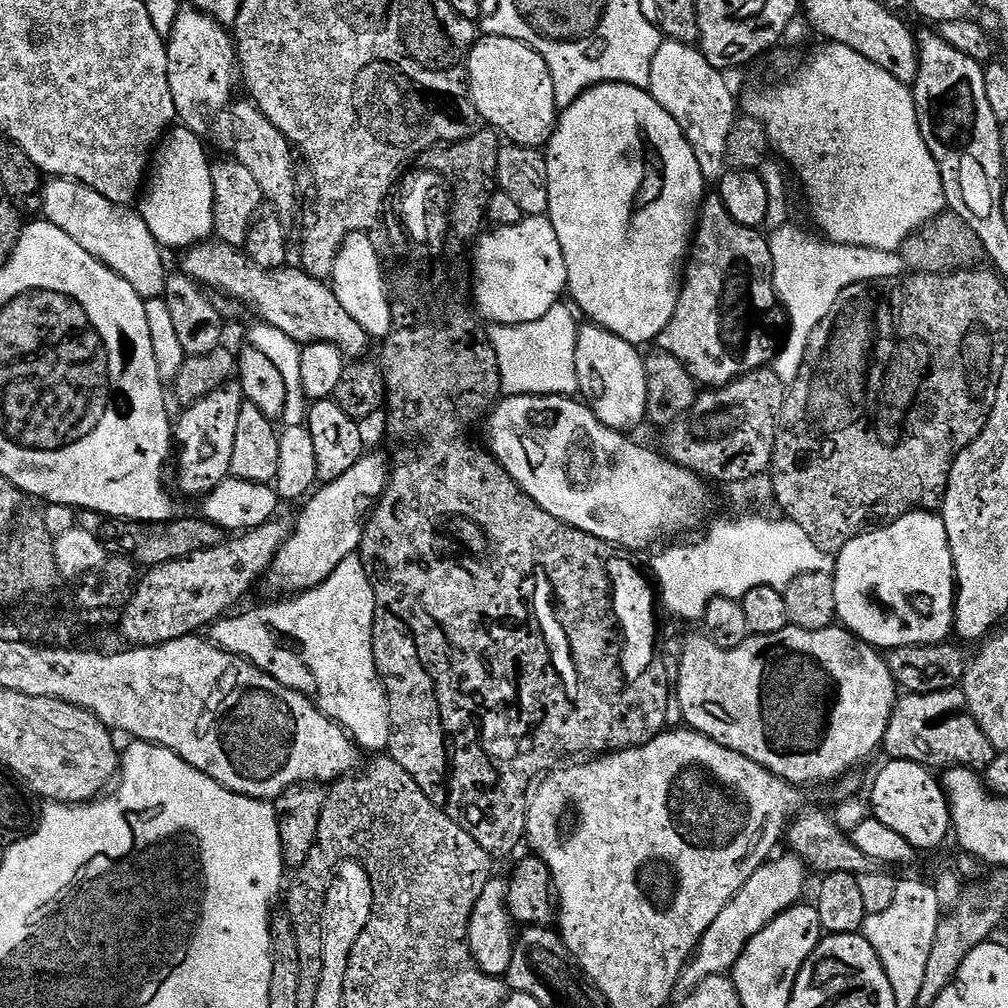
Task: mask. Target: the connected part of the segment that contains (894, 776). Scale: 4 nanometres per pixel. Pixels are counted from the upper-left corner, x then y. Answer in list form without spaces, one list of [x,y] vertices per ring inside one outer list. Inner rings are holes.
[[[889,759],[888,765],[876,776],[872,784],[872,796],[870,795],[870,812],[875,820],[882,822],[882,826],[890,826],[906,842],[910,842],[912,848],[923,850],[923,848],[936,848],[944,839],[949,839],[952,826],[952,811],[948,808],[948,794],[944,790],[943,783],[936,780],[931,771],[923,763],[915,760]]]

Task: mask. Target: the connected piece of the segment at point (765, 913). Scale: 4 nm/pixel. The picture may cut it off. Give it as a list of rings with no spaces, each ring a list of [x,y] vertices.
[[[777,855],[775,858],[769,859],[767,864],[763,864],[748,879],[746,886],[742,886],[742,890],[738,890],[738,894],[734,894],[734,898],[728,903],[726,910],[722,910],[722,914],[718,914],[718,918],[714,918],[710,930],[706,930],[706,934],[702,934],[699,946],[697,946],[692,959],[689,960],[687,968],[682,970],[680,981],[676,983],[676,992],[680,996],[689,996],[697,986],[706,982],[706,978],[731,973],[742,950],[746,950],[750,938],[754,938],[754,934],[758,934],[770,921],[778,918],[780,912],[785,912],[786,909],[792,908],[805,899],[804,887],[808,884],[810,869],[799,856],[787,855]]]

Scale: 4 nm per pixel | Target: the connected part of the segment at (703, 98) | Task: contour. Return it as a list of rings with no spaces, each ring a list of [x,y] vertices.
[[[667,38],[661,39],[650,66],[648,91],[658,106],[680,123],[682,134],[698,158],[698,170],[708,182],[719,181],[726,171],[726,138],[730,138],[730,126],[738,118],[738,100],[732,97],[732,88],[724,76],[727,75],[721,69],[706,62],[699,47]]]

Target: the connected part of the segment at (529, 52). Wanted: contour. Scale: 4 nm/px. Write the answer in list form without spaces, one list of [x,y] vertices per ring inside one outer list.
[[[481,35],[468,55],[468,89],[476,115],[489,129],[495,130],[507,143],[523,148],[543,149],[556,128],[558,109],[554,98],[554,78],[542,58],[530,46],[505,36]]]

